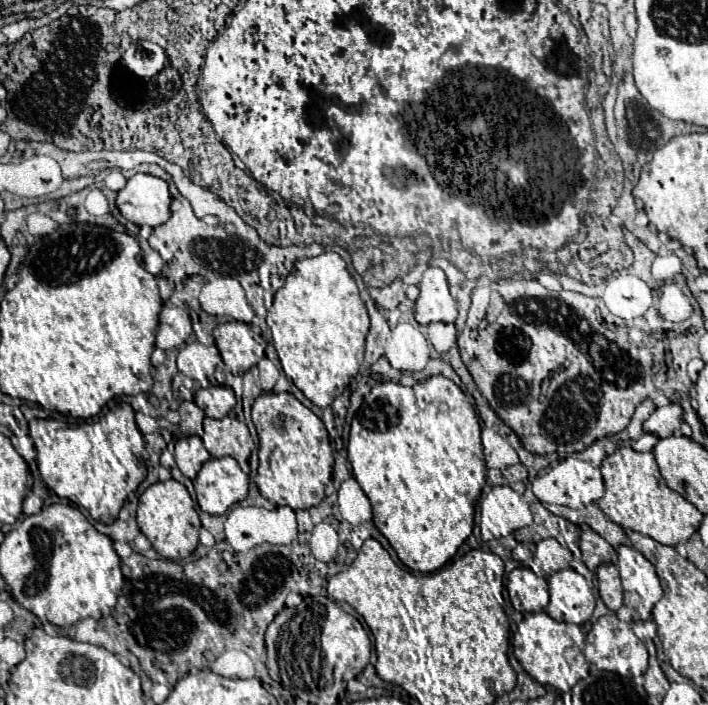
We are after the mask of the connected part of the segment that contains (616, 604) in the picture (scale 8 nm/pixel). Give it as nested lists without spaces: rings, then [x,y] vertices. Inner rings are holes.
[[[601,564],[597,568],[597,578],[599,578],[601,600],[609,610],[617,612],[623,606],[623,588],[617,568],[613,564]]]

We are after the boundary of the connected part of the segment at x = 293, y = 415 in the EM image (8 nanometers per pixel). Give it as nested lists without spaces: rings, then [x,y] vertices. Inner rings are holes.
[[[283,392],[283,394],[261,394],[255,404],[253,404],[253,424],[259,434],[259,474],[255,478],[259,492],[263,498],[271,500],[277,506],[289,506],[293,510],[307,510],[313,506],[319,506],[325,498],[325,486],[331,480],[333,474],[333,452],[331,452],[331,442],[329,434],[323,426],[323,422],[309,410],[305,408],[293,394]],[[273,416],[279,416],[285,424],[285,432],[279,434],[271,422]]]

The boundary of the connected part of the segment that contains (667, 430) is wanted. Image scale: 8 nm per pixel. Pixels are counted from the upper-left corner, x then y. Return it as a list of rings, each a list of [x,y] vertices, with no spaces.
[[[667,404],[663,408],[655,408],[655,412],[645,420],[645,432],[655,434],[657,438],[669,438],[681,424],[681,406]]]

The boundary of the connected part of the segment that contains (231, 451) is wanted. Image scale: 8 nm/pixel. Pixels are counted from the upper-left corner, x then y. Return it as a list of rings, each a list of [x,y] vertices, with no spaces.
[[[225,416],[221,420],[205,418],[203,420],[203,444],[213,458],[231,456],[239,464],[247,464],[251,450],[255,448],[251,434],[243,422],[235,416]]]

